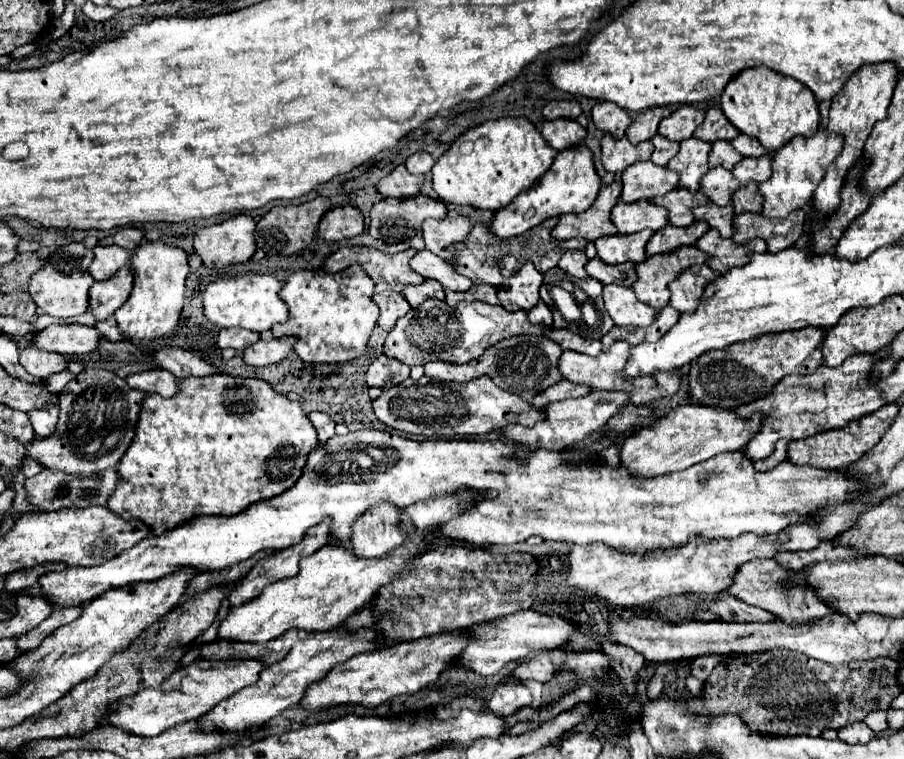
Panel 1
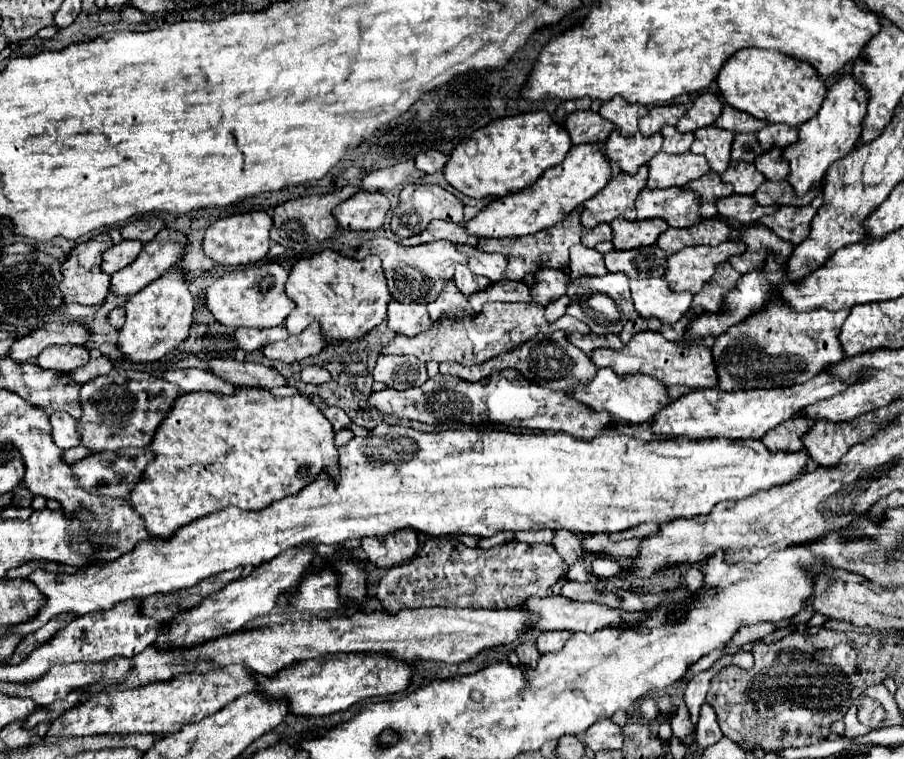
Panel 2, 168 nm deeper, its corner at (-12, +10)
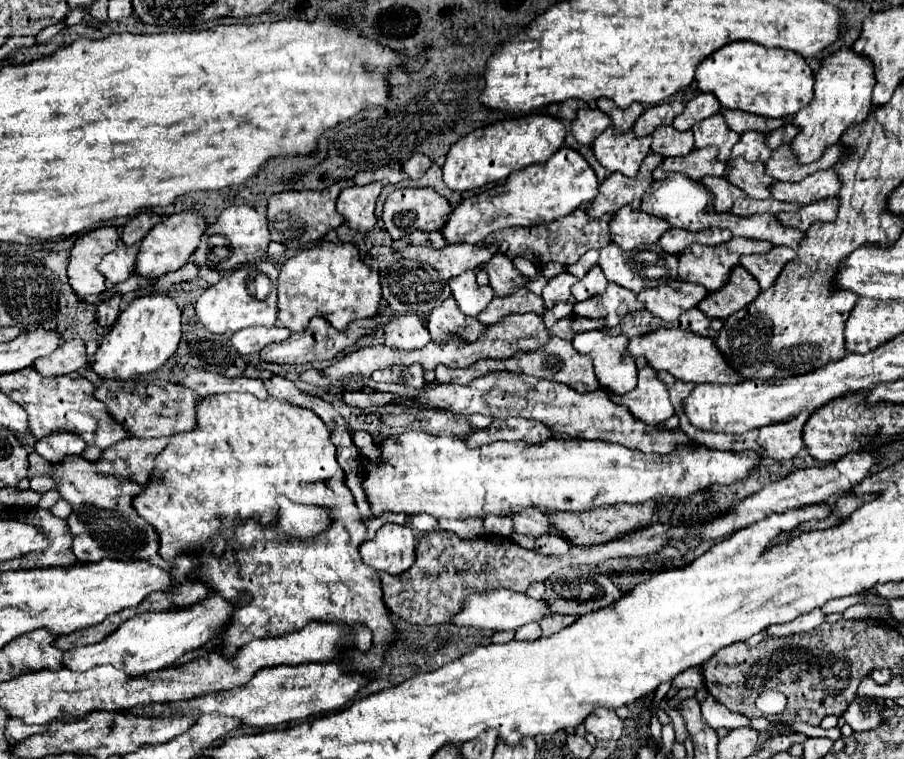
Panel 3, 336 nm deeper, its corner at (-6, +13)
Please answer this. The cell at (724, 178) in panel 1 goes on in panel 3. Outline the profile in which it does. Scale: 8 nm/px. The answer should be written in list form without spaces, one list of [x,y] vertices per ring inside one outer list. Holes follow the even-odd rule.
[[[732,158],[730,162],[730,174],[726,174],[730,178],[730,182],[734,182],[734,186],[738,186],[746,196],[750,198],[770,198],[770,186],[772,182],[776,182],[774,178],[770,178],[766,174],[764,164],[750,164],[744,158]]]

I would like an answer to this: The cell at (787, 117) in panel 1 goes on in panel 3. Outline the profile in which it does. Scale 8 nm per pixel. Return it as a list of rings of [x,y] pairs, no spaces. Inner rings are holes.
[[[732,42],[700,62],[696,72],[696,86],[700,92],[714,94],[720,100],[722,108],[744,110],[764,118],[784,118],[784,116],[794,116],[802,106],[812,102],[814,72],[800,54],[794,54],[790,50],[766,48],[766,46],[758,46],[756,42]]]

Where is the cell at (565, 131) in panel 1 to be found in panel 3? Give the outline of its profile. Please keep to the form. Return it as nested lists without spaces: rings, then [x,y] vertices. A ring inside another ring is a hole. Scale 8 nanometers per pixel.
[[[578,110],[576,120],[572,122],[572,134],[580,144],[592,144],[602,130],[606,130],[612,124],[610,116],[602,110]]]

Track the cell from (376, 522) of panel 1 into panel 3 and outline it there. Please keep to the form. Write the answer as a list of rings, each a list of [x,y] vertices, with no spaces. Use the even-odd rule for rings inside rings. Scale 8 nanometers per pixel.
[[[386,523],[374,540],[366,540],[360,548],[362,560],[378,572],[400,576],[416,560],[416,539],[410,526]]]

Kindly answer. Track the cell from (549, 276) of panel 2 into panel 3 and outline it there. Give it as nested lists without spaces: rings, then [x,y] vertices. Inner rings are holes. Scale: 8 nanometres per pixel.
[[[568,272],[550,278],[548,284],[546,284],[546,288],[544,288],[544,292],[542,292],[542,298],[544,298],[546,306],[552,308],[558,302],[568,300],[570,298],[570,288],[572,288],[574,282],[578,282],[578,278],[572,276],[572,274],[568,274]]]

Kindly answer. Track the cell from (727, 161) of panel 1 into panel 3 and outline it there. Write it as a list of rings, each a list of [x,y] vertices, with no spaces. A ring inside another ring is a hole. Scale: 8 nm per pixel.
[[[746,132],[732,148],[732,158],[736,156],[742,156],[748,162],[766,162],[772,156],[772,150],[768,148],[766,136],[762,132]]]

